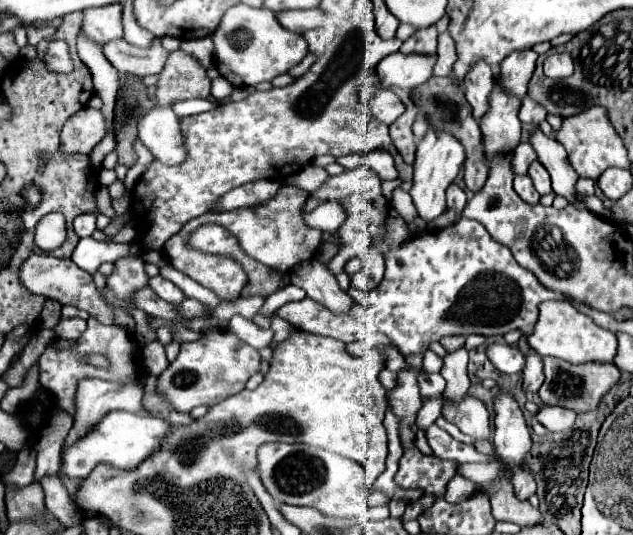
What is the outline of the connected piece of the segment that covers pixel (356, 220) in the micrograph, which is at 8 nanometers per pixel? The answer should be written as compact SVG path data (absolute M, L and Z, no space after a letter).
M362 165L358 169L352 171L344 171L340 175L328 177L326 183L322 183L314 193L310 193L310 197L314 197L318 203L340 203L346 211L346 221L340 225L338 229L338 237L340 237L340 251L336 253L336 257L328 263L328 269L332 273L340 273L342 265L350 259L350 257L358 257L362 253L366 253L370 249L370 245L374 245L376 239L380 239L380 243L386 243L388 237L388 201L382 195L382 183L378 173L370 167L370 165Z

